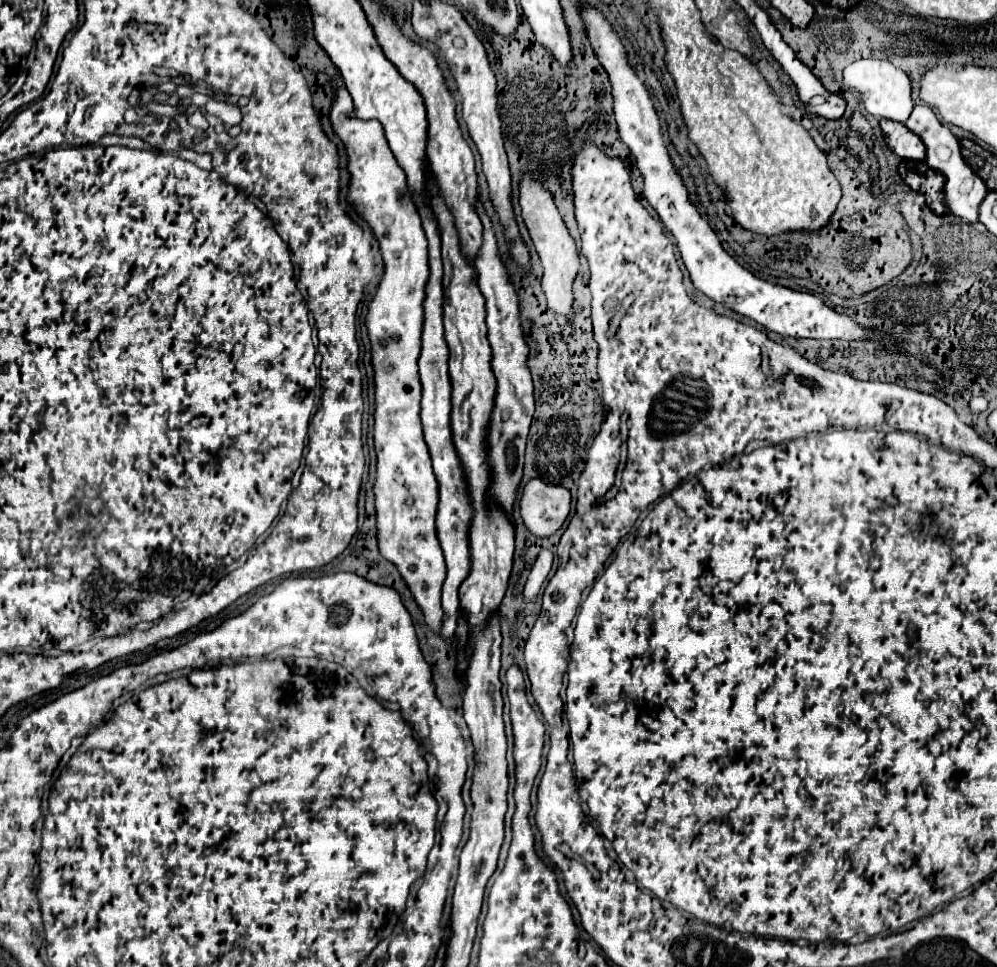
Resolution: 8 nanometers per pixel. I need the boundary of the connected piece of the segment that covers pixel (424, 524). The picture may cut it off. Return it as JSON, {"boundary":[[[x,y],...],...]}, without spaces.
{"boundary":[[[342,77],[334,79],[332,93],[334,103],[330,107],[330,123],[334,133],[346,147],[346,169],[350,173],[348,181],[348,197],[362,209],[362,217],[372,229],[374,237],[378,239],[380,253],[384,259],[384,275],[378,283],[378,289],[368,305],[366,327],[370,339],[370,353],[372,353],[372,367],[374,367],[374,449],[376,449],[376,479],[374,479],[374,505],[376,505],[376,539],[378,549],[384,559],[388,559],[398,573],[402,575],[404,583],[410,587],[416,603],[424,613],[426,625],[440,633],[442,623],[442,605],[440,605],[440,591],[446,575],[444,555],[436,537],[436,507],[438,507],[438,481],[432,473],[430,453],[424,441],[422,423],[420,423],[420,377],[418,377],[418,357],[420,357],[420,335],[422,335],[422,321],[424,321],[424,291],[428,281],[428,243],[422,229],[420,215],[414,203],[406,203],[402,195],[406,195],[406,173],[398,167],[394,155],[390,155],[390,147],[386,147],[386,137],[382,125],[378,121],[360,121],[354,117],[346,117],[354,109],[350,93],[342,85]]]}

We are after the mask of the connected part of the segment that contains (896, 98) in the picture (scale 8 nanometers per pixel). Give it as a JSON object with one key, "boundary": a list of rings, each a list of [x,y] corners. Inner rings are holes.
{"boundary":[[[860,59],[850,63],[844,69],[844,85],[856,89],[862,95],[866,111],[878,119],[892,119],[904,123],[910,117],[910,111],[914,109],[908,75],[902,69],[894,67],[888,59]]]}

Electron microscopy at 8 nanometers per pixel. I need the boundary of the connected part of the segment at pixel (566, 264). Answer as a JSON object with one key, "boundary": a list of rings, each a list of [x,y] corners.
{"boundary":[[[526,173],[526,177],[520,179],[520,209],[522,209],[522,219],[526,223],[526,229],[532,237],[532,243],[536,247],[536,253],[542,261],[544,267],[544,275],[542,275],[542,289],[548,301],[548,307],[564,317],[566,321],[574,319],[574,311],[572,311],[572,303],[574,303],[574,295],[572,295],[572,283],[578,275],[580,269],[580,259],[578,259],[578,249],[574,239],[570,237],[558,207],[554,203],[552,193],[542,185],[542,181],[538,181],[534,175]]]}

